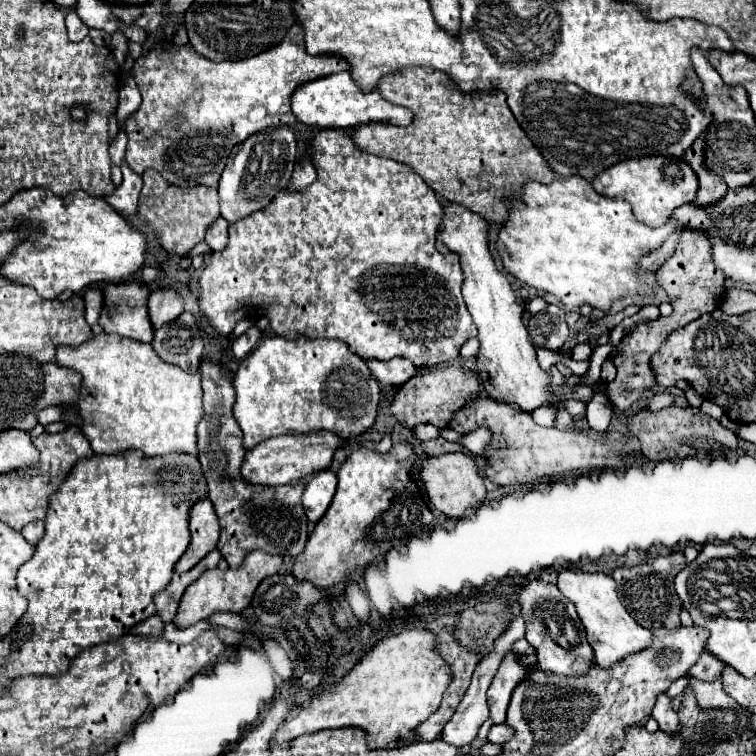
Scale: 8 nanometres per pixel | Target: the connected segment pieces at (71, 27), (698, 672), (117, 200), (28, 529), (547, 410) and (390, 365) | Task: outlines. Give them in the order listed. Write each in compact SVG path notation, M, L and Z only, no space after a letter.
M64 9L66 13L66 27L68 27L68 39L70 41L82 41L88 37L88 27L80 21L80 17L76 15L74 9Z
M704 651L700 655L700 659L696 661L696 665L692 665L690 675L696 677L696 679L702 679L702 681L716 681L716 679L720 679L722 669L724 669L724 663L722 661L716 661L716 657L710 657Z
M126 163L122 165L122 175L124 175L124 181L122 185L104 197L104 201L114 209L118 211L122 217L128 217L128 215L134 215L136 209L138 209L138 197L140 197L140 189L142 189L142 177L136 175L132 169L126 169Z
M32 521L32 523L28 523L20 533L24 535L24 539L30 545L36 545L42 539L42 535L44 535L44 521Z
M550 406L539 407L531 413L536 424L543 427L552 427L556 415L556 409Z
M394 357L390 361L368 361L368 367L372 371L372 375L384 383L384 385L402 385L404 381L408 381L412 375L418 373L416 365L412 365L412 361L402 359L402 357Z

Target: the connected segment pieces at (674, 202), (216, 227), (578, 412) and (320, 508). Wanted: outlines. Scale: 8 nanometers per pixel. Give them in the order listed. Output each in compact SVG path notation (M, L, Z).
M640 157L632 161L622 161L620 165L606 169L606 173L600 173L600 177L592 181L592 187L604 197L608 195L608 197L626 199L632 205L636 221L648 227L660 227L670 221L672 213L678 207L692 203L696 199L698 177L692 173L692 167L688 167L684 159Z
M218 217L208 229L206 229L206 243L212 247L212 251L222 251L228 245L228 221L224 217Z
M574 399L564 400L562 402L562 407L565 410L570 409L570 414L572 416L582 417L586 414L586 405Z
M332 469L320 471L310 477L310 481L304 489L304 495L302 495L302 503L304 503L306 515L310 521L316 523L326 513L334 493L336 493L336 483L338 483L338 479Z

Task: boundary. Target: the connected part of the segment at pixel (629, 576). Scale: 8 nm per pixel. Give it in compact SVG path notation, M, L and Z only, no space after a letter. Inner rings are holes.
M670 553L666 557L656 557L648 563L632 565L632 567L620 567L612 573L614 581L618 583L618 597L622 605L628 609L628 613L646 629L654 631L658 627L676 629L680 625L680 599L674 591L674 577L678 571L686 567L686 559L682 553Z

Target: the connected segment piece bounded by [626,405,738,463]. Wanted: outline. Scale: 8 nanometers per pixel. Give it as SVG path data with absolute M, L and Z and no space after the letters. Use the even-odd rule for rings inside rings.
M670 405L670 407L664 407L658 413L650 413L646 409L640 409L640 411L636 411L634 415L628 417L626 427L628 427L628 433L634 435L640 441L642 453L650 461L654 461L654 463L664 461L664 459L670 459L670 457L682 457L684 459L688 455L694 455L694 449L692 447L686 447L682 443L684 439L690 439L690 437L712 437L714 441L722 443L728 449L736 449L738 447L738 437L730 429L722 427L718 421L714 421L708 415L704 415L700 409L692 409L692 407L684 407L682 409L682 407ZM664 423L666 423L666 429L660 427ZM658 451L660 451L660 455L658 455Z

